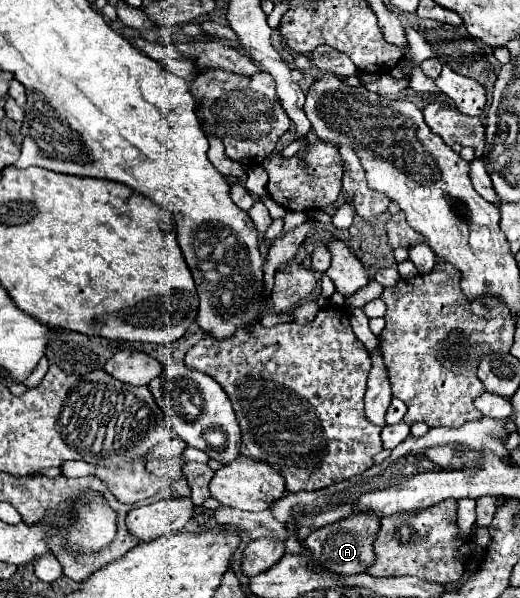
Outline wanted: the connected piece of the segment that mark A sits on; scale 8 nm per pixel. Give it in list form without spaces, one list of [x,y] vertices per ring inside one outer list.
[[[351,514],[351,518],[343,518],[343,522],[333,522],[331,526],[323,526],[323,530],[313,530],[305,538],[305,546],[313,552],[313,558],[329,572],[335,572],[339,576],[351,576],[361,574],[375,562],[373,542],[377,538],[381,526],[381,518],[375,518],[375,514]]]

